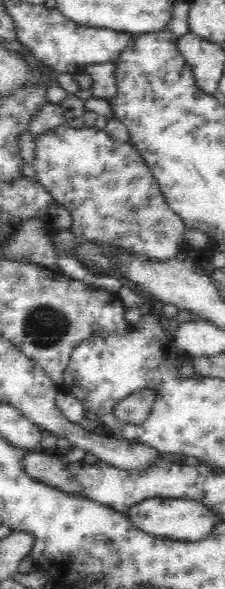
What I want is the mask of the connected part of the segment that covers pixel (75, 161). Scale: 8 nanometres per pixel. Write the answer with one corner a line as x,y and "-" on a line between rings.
62,125
54,131
42,133
40,137
34,137
31,148
34,160
30,162
35,179
50,192
54,203
70,212
70,230
77,242
118,246
134,256
158,261
171,260
184,247
185,222
166,203
156,178
132,143
116,141
104,129
77,129

